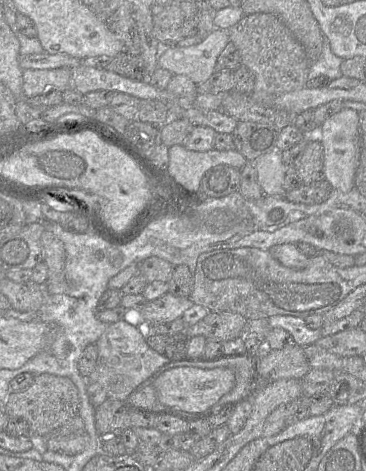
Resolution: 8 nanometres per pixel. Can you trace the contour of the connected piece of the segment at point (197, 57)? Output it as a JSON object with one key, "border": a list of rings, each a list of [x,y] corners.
{"border":[[[215,28],[197,45],[164,47],[159,67],[174,75],[185,75],[198,85],[216,71],[217,59],[229,41],[227,30]]]}

